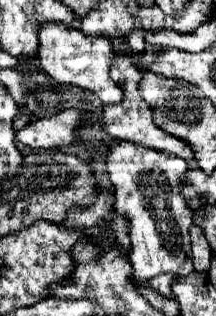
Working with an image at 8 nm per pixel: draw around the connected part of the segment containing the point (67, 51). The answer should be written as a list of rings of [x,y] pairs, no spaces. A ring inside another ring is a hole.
[[[43,24],[39,28],[39,60],[41,68],[59,84],[77,86],[85,92],[95,94],[103,106],[119,104],[125,92],[117,82],[113,82],[109,70],[117,58],[113,42],[109,38],[99,36],[85,36],[79,30],[67,30],[63,24]]]

